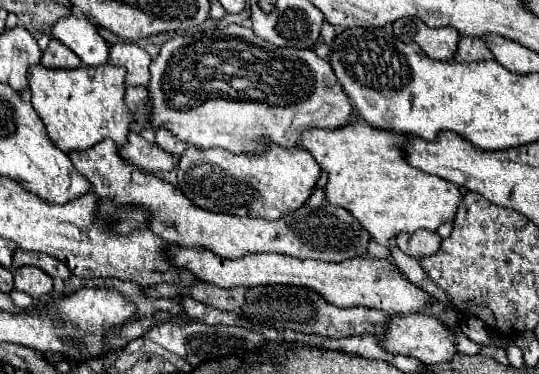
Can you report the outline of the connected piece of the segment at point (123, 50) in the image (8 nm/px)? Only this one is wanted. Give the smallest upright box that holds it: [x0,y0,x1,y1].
[111,43,151,87]

